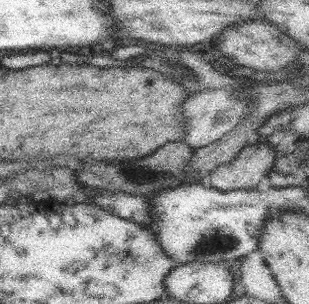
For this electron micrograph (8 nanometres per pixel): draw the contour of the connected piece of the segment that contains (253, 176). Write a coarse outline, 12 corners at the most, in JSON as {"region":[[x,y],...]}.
{"region":[[265,140],[246,145],[215,168],[210,186],[229,192],[256,188],[276,154]]}

